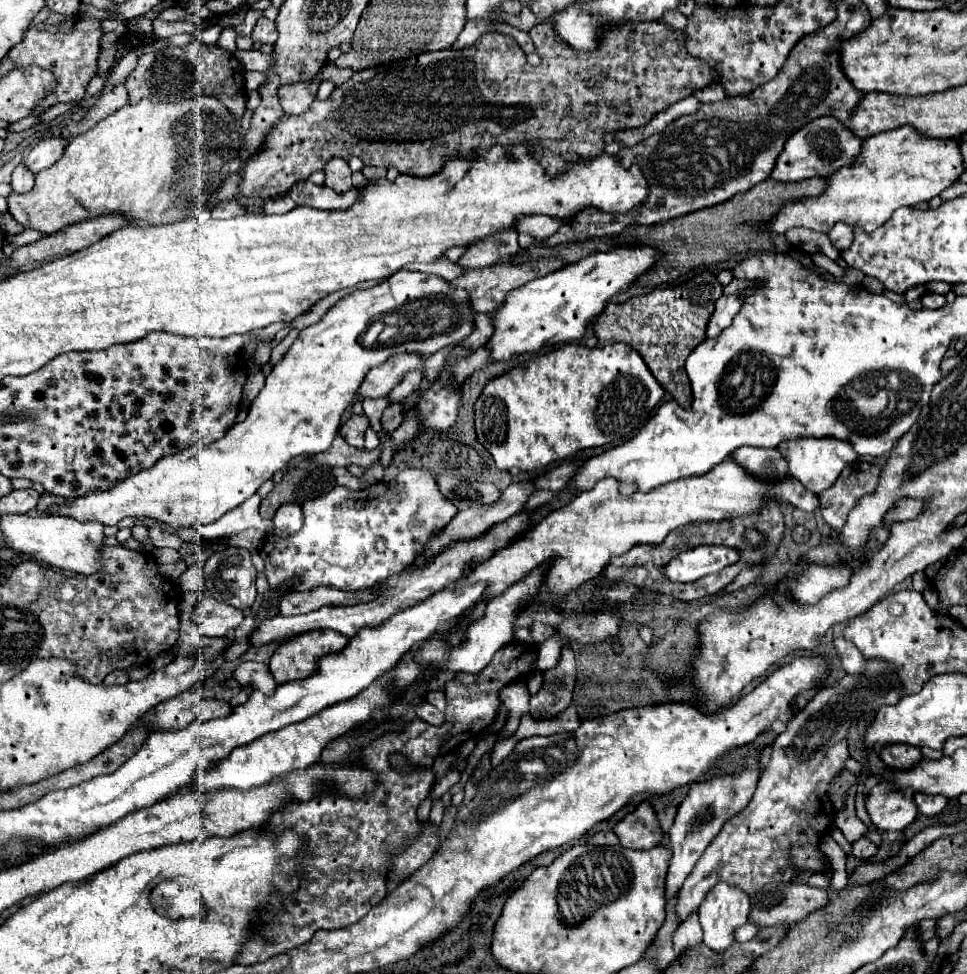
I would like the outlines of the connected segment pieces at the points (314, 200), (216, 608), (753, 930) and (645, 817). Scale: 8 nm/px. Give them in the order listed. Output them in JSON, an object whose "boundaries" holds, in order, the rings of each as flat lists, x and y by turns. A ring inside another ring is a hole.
{"boundaries":[[[310,180,298,182,290,188,288,196,302,206,316,206,316,208,328,208,328,210,342,210,342,208,350,208,360,192,358,188,350,188,346,194,336,194,332,192,328,186,316,186]],[[200,598,192,614,192,620,198,624,204,636,222,638,222,636,228,636,230,630,240,626,240,622,244,620,244,614,224,602,216,602,212,598]],[[744,924,744,926,740,926,736,932,738,932,738,934,736,934,736,936,738,936,738,938,736,938,738,942,748,942,748,940,752,940,752,938,760,932,760,928,756,928,754,924]],[[640,802,634,812,626,814,614,826,614,832,620,838,620,844,632,850,648,850,664,840,664,832,648,802]]]}

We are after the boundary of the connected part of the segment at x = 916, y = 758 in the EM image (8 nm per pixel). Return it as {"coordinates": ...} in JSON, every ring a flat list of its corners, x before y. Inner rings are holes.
{"coordinates":[[888,744,888,748,880,750,880,758,890,768,906,770,922,760,922,752,920,748,910,746,910,744]]}

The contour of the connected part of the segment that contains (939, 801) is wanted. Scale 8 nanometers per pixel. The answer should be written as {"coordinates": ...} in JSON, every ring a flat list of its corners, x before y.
{"coordinates":[[916,792,916,806,918,806,918,812,922,816,936,816,940,814,946,806,948,806,948,798,946,796,928,796,928,794,920,794]]}

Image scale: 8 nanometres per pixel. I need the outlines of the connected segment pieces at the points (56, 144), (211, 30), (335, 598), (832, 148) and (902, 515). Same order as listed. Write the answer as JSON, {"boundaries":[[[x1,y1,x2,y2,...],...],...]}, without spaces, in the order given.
{"boundaries":[[[46,138,30,150,28,158,24,160,24,166,28,166,32,172,40,172,52,166,64,154,66,146,68,146,68,140,64,138]],[[214,24,214,26,202,28,200,34,194,32,194,36,200,38,200,42,204,42,204,44,216,44,216,40,220,38,220,32,222,32,222,26,216,26,216,24]],[[314,588,312,592,290,592,282,598,278,610,280,616,308,614,324,604,360,604,364,602,364,592,340,592,338,588]],[[818,118,810,124,806,124,802,130,798,130,784,146,782,154,776,160,776,166,772,170,772,178,780,182,798,182,814,176,830,176,832,172,840,170,842,166,848,166,858,154,860,154,862,140,852,136,850,130,844,128,844,124,836,118]],[[898,500,896,504,896,510,890,510,886,520,910,520,910,518,916,518,920,514,920,510,924,508,924,504,920,500]]]}

